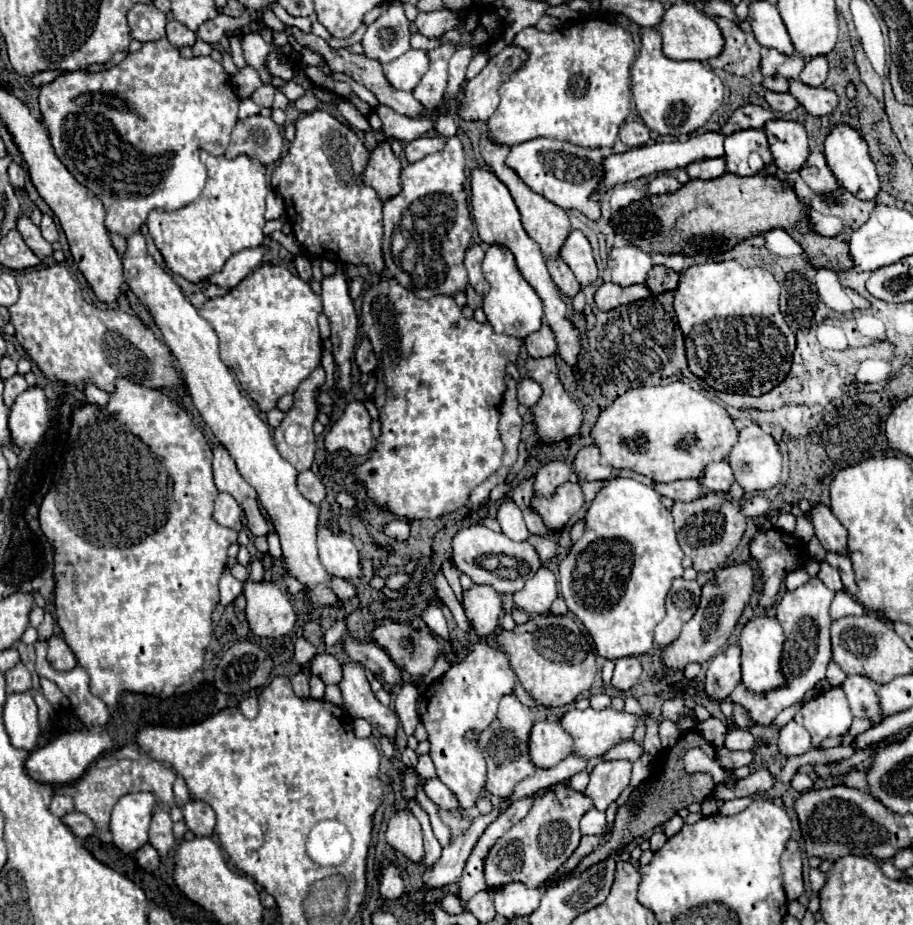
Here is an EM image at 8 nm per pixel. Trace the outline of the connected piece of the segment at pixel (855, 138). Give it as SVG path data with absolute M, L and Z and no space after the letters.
M840 125L840 127L830 131L824 145L826 145L824 155L826 155L828 167L832 169L838 183L858 199L864 199L864 201L874 199L878 195L878 191L880 191L880 181L878 181L878 175L876 175L876 167L874 167L874 163L872 163L872 159L868 155L868 145L864 143L862 135L852 127Z

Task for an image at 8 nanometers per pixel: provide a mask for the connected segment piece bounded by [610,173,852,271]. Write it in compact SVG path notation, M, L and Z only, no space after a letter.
M724 173L720 179L690 179L674 193L642 197L620 209L610 219L614 231L622 235L628 243L638 245L646 253L662 255L718 255L736 247L742 239L784 229L790 237L802 245L808 263L812 267L846 271L852 267L848 259L848 243L838 237L822 237L808 227L804 219L804 203L798 201L794 189L784 185L776 177L740 177Z

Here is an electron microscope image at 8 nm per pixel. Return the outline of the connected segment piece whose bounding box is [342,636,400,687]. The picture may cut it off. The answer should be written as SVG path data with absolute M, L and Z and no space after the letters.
M351 636L344 637L342 641L344 651L352 661L368 667L372 673L382 677L384 683L388 683L390 687L400 683L400 671L396 669L396 665L390 661L390 657L378 645L368 643L368 641L356 641Z

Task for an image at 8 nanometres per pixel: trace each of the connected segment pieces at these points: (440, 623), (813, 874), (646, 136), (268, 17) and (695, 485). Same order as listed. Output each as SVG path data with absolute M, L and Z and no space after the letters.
M428 607L428 609L424 611L422 619L424 619L424 623L428 625L428 629L430 629L436 637L448 641L448 625L446 625L446 619L444 619L440 607Z
M818 868L811 869L809 873L810 885L814 892L818 893L825 885L825 874Z
M628 121L620 127L620 141L628 147L642 147L650 141L650 129L642 121Z
M266 10L262 14L262 21L265 26L273 29L274 31L282 32L285 29L285 25L276 17L271 10Z
M686 479L686 481L674 481L674 483L656 483L654 489L660 495L666 495L674 501L694 501L704 495L700 483L696 479Z

